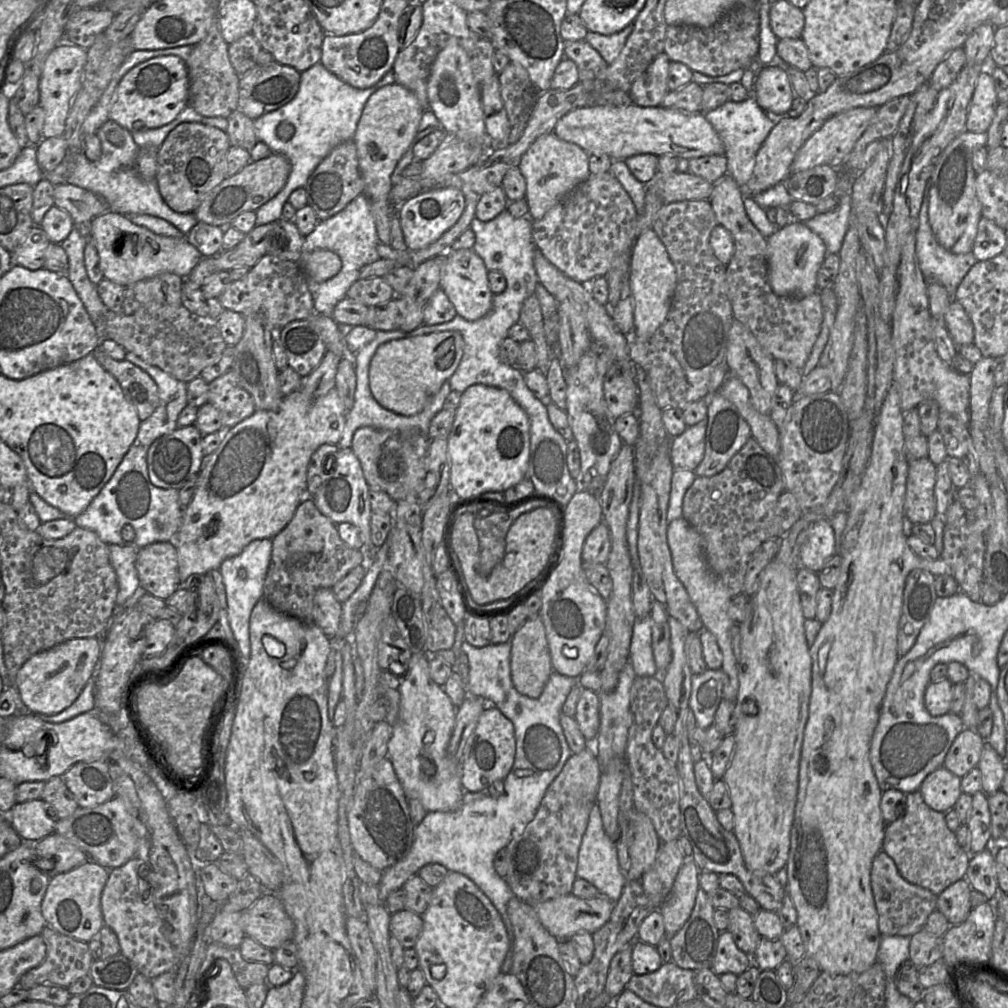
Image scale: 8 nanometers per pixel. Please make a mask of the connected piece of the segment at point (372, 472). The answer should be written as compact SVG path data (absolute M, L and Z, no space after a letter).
M362 426L355 431L351 448L360 461L370 490L384 491L397 503L403 500L417 501L423 490L429 443L430 438L418 438L415 442L409 442L397 432Z

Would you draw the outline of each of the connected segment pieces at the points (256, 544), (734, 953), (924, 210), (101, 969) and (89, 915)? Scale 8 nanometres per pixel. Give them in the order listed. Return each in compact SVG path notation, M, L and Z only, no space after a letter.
M272 539L253 540L240 554L224 560L219 567L226 590L228 621L242 661L248 661L250 657L250 615L256 603L263 598L271 551Z
M728 930L721 931L711 966L712 971L717 976L724 973L733 973L738 976L751 966L756 966L752 956L747 955L737 947Z
M928 181L919 211L915 254L926 284L941 284L953 299L959 284L977 260L972 252L953 254L938 243L928 220L929 188Z
M119 953L104 960L94 960L89 975L95 986L126 990L138 973L133 962Z
M88 860L71 871L52 877L41 903L42 915L47 925L61 934L89 943L105 926L101 910L101 895L108 877L108 869L93 860Z

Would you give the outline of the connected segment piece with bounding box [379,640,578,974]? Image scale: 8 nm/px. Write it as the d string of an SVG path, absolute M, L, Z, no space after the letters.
M466 640L462 643L461 650L467 655L469 661L469 680L467 684L467 696L475 696L486 703L497 707L505 717L514 725L516 739L516 753L513 767L504 781L504 793L499 797L486 795L471 803L463 803L453 811L428 812L423 821L415 826L414 841L408 854L395 865L381 871L379 884L380 904L385 905L389 894L401 889L403 885L419 870L427 864L441 864L448 871L465 875L472 880L477 887L489 898L499 912L505 925L508 937L508 951L501 966L501 974L510 973L513 961L514 933L507 913L507 905L513 892L494 868L496 854L505 849L513 837L523 832L525 827L533 820L547 788L560 774L566 761L573 754L567 744L563 729L560 724L560 715L563 704L572 688L578 684L578 678L561 675L552 671L545 688L537 699L520 694L511 678L511 640L501 644L490 644L485 647L474 647Z

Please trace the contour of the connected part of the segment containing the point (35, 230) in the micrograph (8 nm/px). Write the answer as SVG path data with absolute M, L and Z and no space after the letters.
M34 225L26 239L12 253L13 264L29 270L42 269L46 249L51 242L40 226Z

